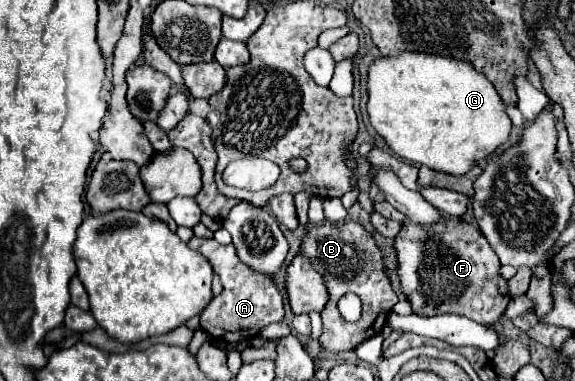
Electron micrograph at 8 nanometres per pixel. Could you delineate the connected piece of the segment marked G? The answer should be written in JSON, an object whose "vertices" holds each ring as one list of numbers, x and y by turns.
{"vertices":[[402,51,402,55,394,55,394,57,380,57,376,59,370,67,368,67,368,115,370,115,370,123,376,129,378,135,384,137,384,141,388,143,388,147,402,159,414,161,418,165,426,165,430,169,436,171,444,171,444,173,452,173,452,175,464,175,466,171,472,169,474,163,484,161,490,153,496,151,496,147,500,147,508,135,510,135,510,119,504,111,504,103,500,99,500,95,496,93,496,89,490,85,490,81,486,81,486,77,480,71,474,71,472,63,466,63,464,59,450,59,446,55,426,55,422,51]]}

